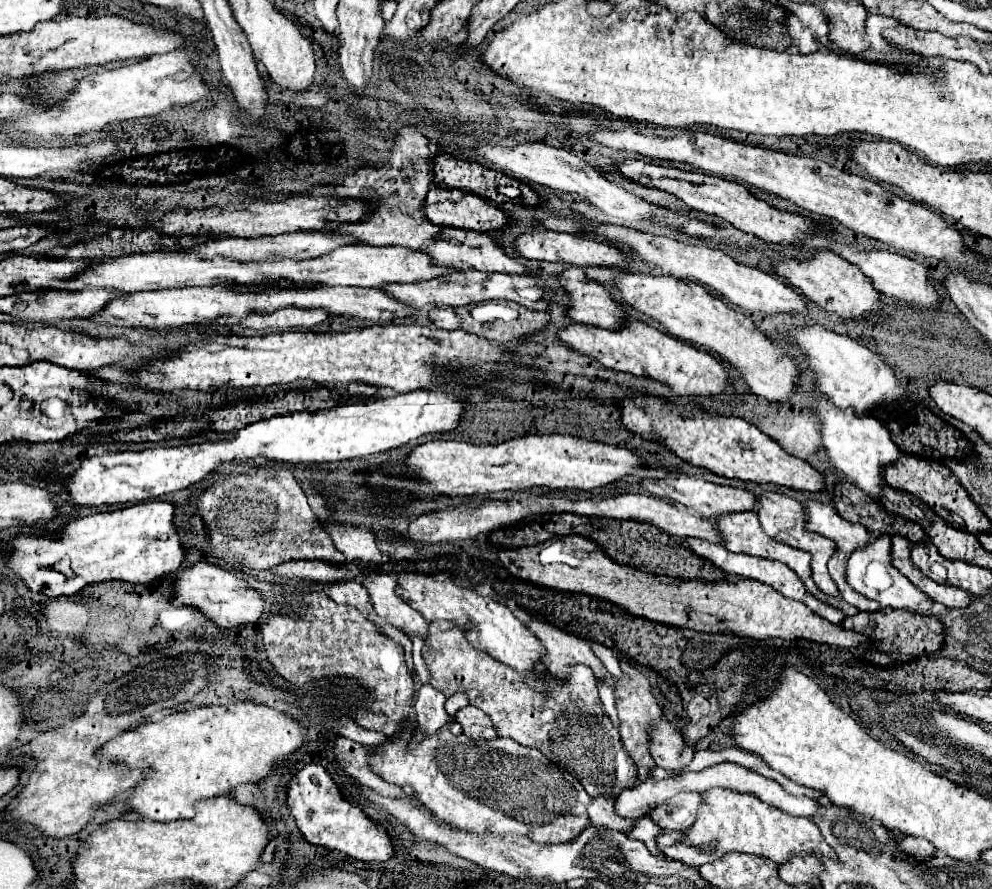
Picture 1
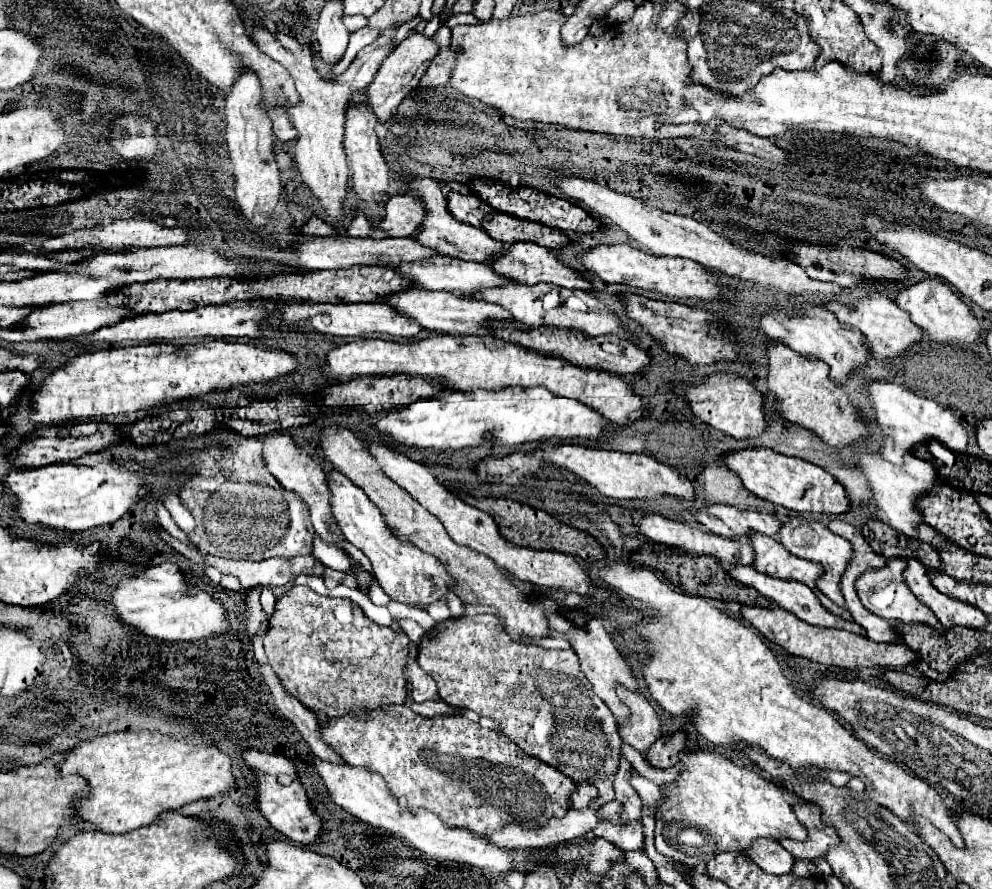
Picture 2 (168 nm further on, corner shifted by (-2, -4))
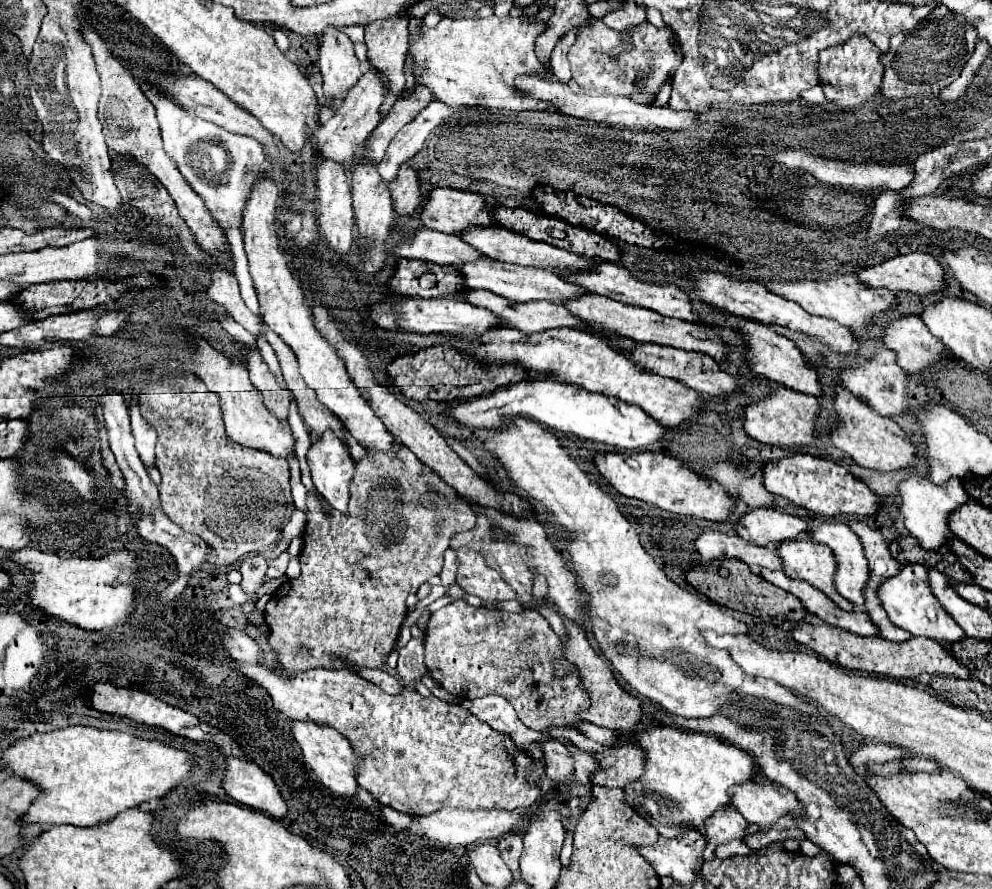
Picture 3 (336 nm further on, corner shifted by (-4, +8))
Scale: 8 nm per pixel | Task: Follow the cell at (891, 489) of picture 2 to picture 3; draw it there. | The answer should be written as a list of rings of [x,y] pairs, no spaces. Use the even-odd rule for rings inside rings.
[[[910,473],[906,481],[900,483],[898,487],[900,497],[902,497],[902,515],[904,515],[904,525],[906,529],[922,543],[924,549],[932,549],[938,551],[942,545],[948,543],[950,537],[954,537],[954,533],[950,531],[948,525],[948,517],[958,511],[958,507],[962,507],[964,503],[970,501],[970,495],[966,493],[966,489],[962,487],[962,483],[958,479],[952,479],[946,487],[938,487],[932,481],[924,481],[918,475]]]

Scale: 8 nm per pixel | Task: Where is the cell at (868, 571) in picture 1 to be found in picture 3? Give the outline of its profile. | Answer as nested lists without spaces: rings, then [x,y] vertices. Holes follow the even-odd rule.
[[[904,565],[904,571],[900,571],[898,577],[886,579],[886,583],[882,583],[882,587],[878,589],[878,597],[882,599],[882,607],[886,607],[890,621],[902,627],[904,631],[912,633],[914,637],[928,637],[938,641],[940,645],[956,643],[966,637],[966,633],[954,623],[954,619],[932,595],[928,583],[928,569],[922,565]]]

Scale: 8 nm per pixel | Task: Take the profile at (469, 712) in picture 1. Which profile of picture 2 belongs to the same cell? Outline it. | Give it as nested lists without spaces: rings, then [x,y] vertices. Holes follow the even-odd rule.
[[[434,701],[434,703],[430,703],[430,705],[418,705],[418,703],[410,703],[410,709],[414,709],[414,711],[418,711],[420,715],[430,715],[430,717],[436,717],[436,715],[458,715],[460,713],[460,709],[454,709],[454,707],[450,707],[450,705],[444,705],[442,701]]]

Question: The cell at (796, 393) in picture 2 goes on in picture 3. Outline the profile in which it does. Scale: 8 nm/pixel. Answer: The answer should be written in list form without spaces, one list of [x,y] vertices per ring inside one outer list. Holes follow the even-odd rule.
[[[836,387],[836,399],[834,399],[838,417],[842,425],[836,425],[832,431],[832,441],[838,449],[848,453],[860,467],[876,469],[876,471],[912,471],[916,469],[918,451],[916,445],[910,441],[910,437],[896,425],[890,417],[882,417],[874,413],[862,399],[856,399],[850,391]]]

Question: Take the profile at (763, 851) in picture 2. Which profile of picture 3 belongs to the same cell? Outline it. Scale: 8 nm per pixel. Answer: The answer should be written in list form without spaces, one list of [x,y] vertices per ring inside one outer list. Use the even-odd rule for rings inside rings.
[[[730,807],[718,809],[712,817],[706,819],[704,823],[704,839],[706,839],[706,849],[704,860],[710,861],[714,858],[714,847],[720,843],[726,843],[730,839],[744,839],[744,827],[746,819],[738,815],[738,811]]]

